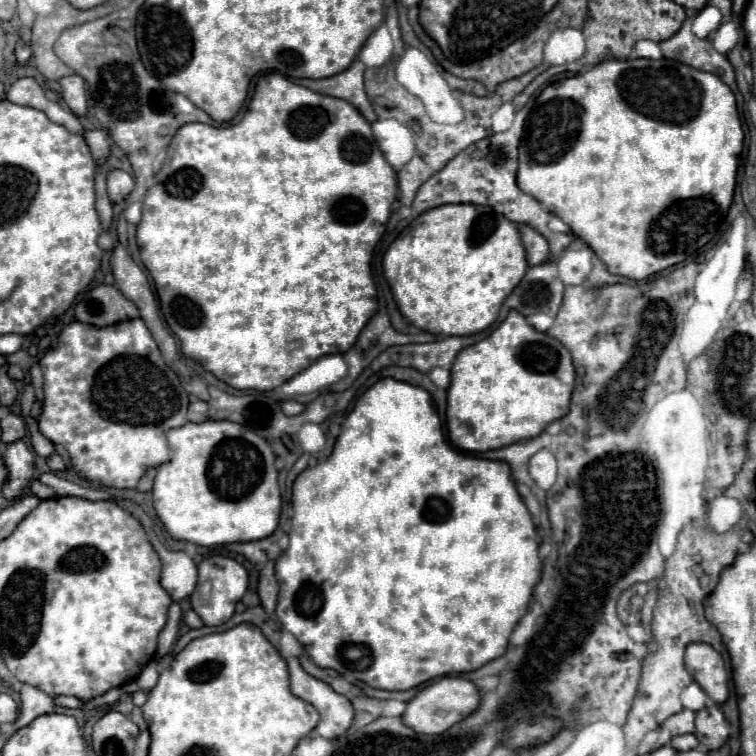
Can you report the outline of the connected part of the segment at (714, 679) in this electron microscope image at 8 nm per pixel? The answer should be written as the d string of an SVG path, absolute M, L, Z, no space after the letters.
M690 643L684 653L684 665L712 701L720 705L728 699L728 675L724 659L708 643Z

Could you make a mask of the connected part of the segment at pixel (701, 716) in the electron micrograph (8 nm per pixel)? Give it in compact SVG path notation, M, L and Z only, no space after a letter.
M718 705L700 709L696 713L696 739L706 749L720 749L728 739L728 721L724 719L724 713Z

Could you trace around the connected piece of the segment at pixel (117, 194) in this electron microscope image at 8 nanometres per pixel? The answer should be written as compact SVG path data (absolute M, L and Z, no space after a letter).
M112 169L108 173L108 197L112 203L122 203L134 189L134 177L122 169Z

